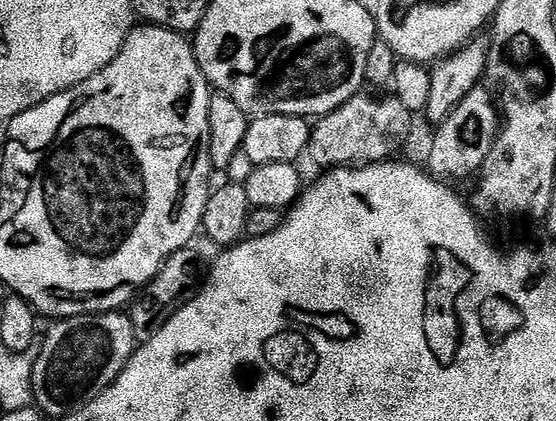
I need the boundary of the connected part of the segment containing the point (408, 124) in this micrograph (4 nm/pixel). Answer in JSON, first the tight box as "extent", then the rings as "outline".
{"extent":[307,94,414,170],"outline":[[[359,94],[312,124],[307,159],[312,159],[320,170],[391,161],[395,157],[392,155],[407,142],[408,135],[412,132],[412,120],[414,113],[406,110],[406,106],[398,102],[395,94],[388,94],[385,100]]]}

